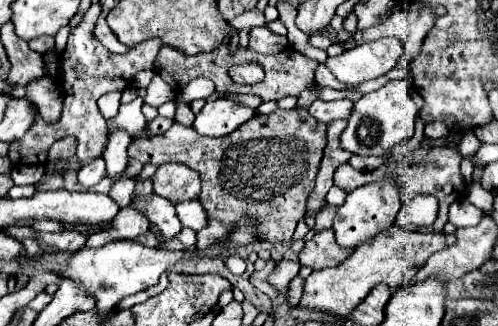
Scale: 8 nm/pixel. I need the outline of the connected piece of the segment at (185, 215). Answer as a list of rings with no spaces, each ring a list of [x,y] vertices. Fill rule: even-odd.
[[[198,200],[180,202],[180,204],[174,206],[174,208],[176,208],[178,220],[180,220],[184,226],[188,226],[188,228],[192,228],[192,230],[196,230],[196,232],[206,226],[206,214],[204,214],[204,208],[202,208],[202,204],[200,204]]]

